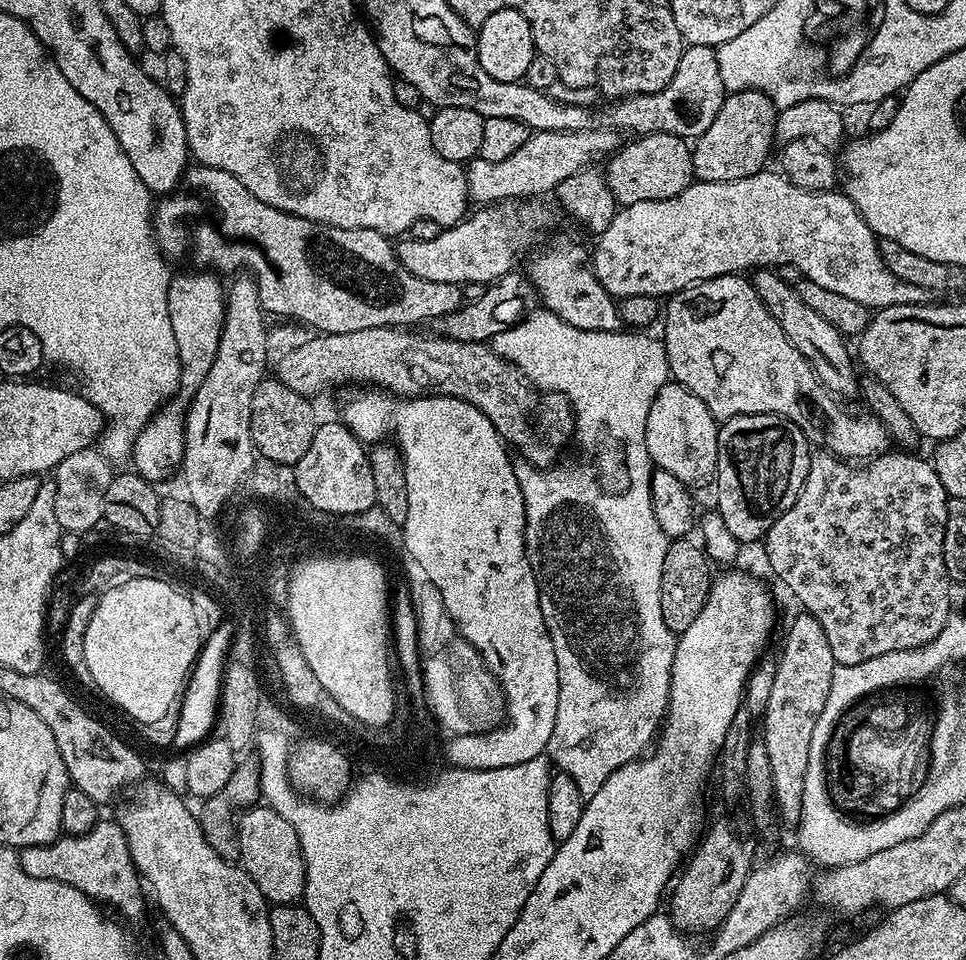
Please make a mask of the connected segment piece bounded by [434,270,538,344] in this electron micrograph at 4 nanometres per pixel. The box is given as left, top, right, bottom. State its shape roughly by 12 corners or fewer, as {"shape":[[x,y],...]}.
{"shape":[[513,270],[434,322],[435,335],[492,342],[537,307]]}

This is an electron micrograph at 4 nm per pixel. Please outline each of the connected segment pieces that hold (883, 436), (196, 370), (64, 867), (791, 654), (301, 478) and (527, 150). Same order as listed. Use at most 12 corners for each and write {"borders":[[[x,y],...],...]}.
{"borders":[[[751,279],[667,297],[671,379],[717,422],[781,416],[849,462],[890,444],[790,346]],[[208,270],[168,281],[180,390],[132,447],[161,482],[184,459],[184,417],[214,366],[225,289]],[[101,818],[86,834],[22,848],[22,870],[66,882],[128,920],[146,888],[126,834]],[[818,618],[784,636],[762,719],[773,798],[799,825],[838,667]],[[339,419],[317,423],[294,466],[309,509],[376,506],[369,449]],[[611,126],[533,131],[510,158],[467,161],[480,206],[555,193],[620,151]]]}

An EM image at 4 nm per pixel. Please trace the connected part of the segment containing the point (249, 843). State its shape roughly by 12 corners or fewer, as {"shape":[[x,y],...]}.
{"shape":[[267,806],[236,821],[239,865],[269,905],[304,895],[290,822]]}

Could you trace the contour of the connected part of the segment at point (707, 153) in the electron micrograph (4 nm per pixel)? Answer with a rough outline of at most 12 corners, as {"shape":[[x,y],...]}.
{"shape":[[728,94],[694,140],[692,175],[728,182],[765,171],[777,108]]}

